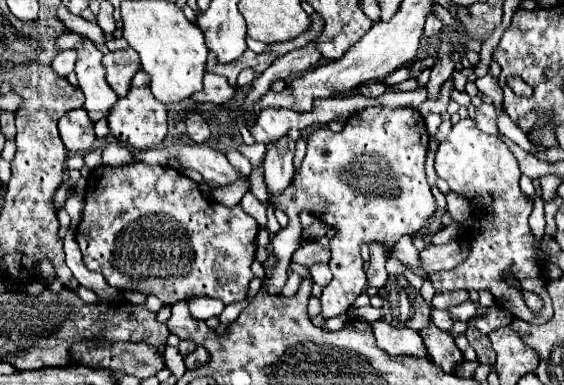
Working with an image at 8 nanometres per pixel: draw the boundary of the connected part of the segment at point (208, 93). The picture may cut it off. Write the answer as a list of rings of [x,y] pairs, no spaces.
[[[206,74],[204,76],[204,90],[200,94],[194,94],[192,100],[196,102],[214,102],[218,106],[228,104],[236,96],[236,86],[228,82],[228,78],[218,74]]]

